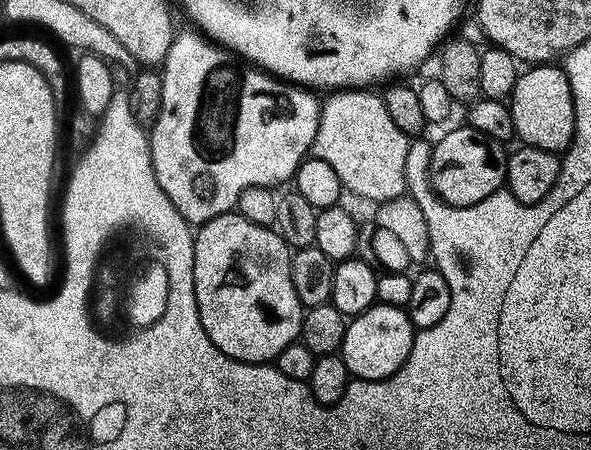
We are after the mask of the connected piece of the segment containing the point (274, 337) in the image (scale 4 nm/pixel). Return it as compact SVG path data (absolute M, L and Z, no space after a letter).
M232 210L198 225L193 254L193 282L197 310L205 334L225 354L246 364L265 364L285 350L285 346L296 343L303 331L304 307L293 290L291 277L292 249L274 227L254 224Z

